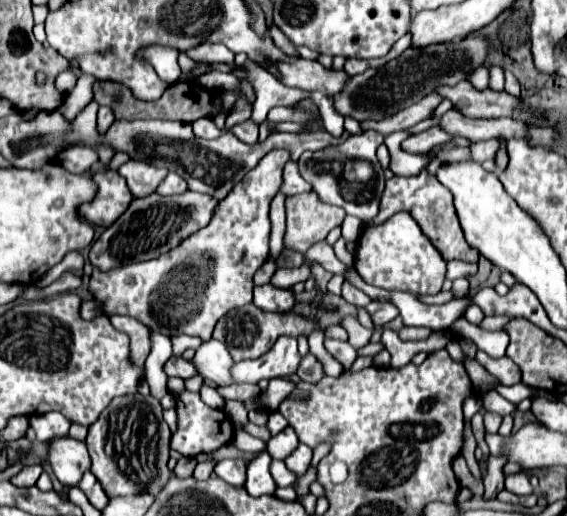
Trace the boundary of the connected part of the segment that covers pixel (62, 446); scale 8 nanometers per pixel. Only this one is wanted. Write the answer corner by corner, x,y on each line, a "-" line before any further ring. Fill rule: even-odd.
56,437
50,443
48,465
62,485
78,485
82,473
90,469
86,443
72,437

